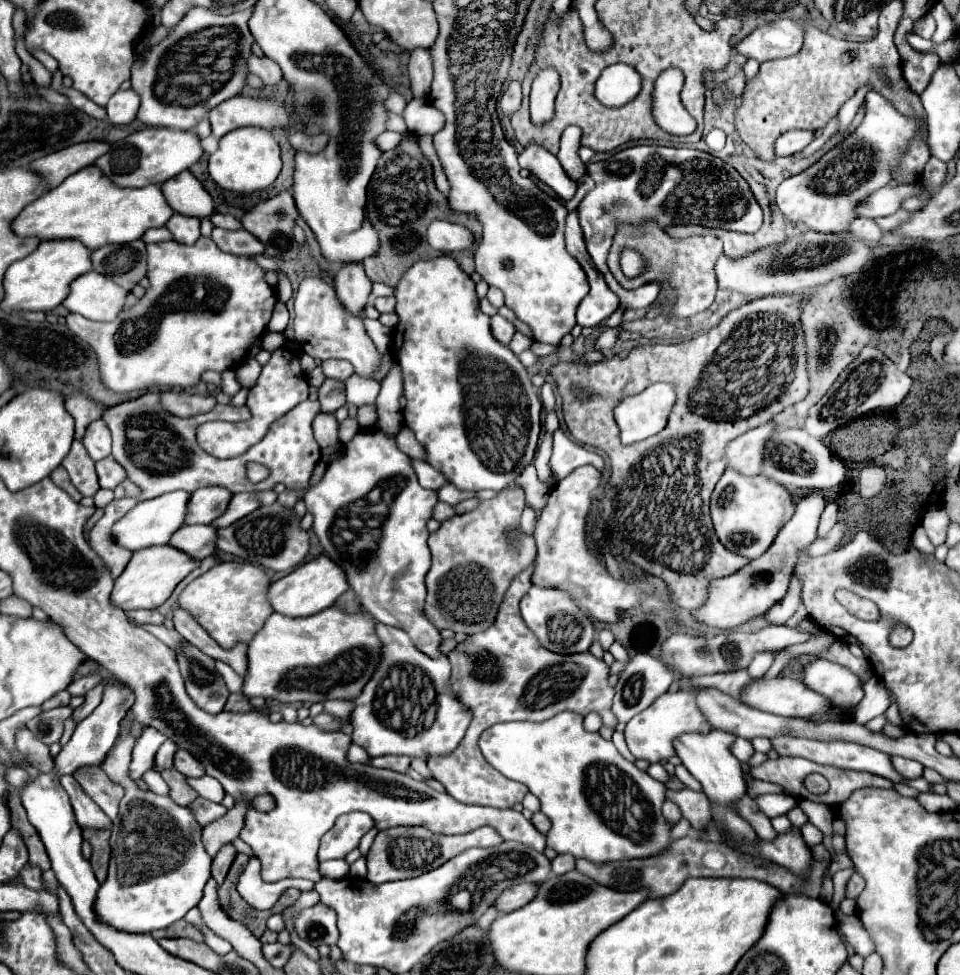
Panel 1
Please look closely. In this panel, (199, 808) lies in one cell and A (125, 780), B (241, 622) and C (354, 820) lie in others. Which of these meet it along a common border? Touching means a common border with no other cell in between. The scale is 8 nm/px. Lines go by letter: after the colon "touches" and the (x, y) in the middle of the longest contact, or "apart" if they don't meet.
A: touches (194, 817)
B: apart
C: apart

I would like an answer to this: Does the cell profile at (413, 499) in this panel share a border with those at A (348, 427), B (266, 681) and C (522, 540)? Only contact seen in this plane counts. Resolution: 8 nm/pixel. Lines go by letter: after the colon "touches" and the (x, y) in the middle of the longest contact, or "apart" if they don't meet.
A: touches (352, 438)
B: touches (370, 616)
C: touches (425, 586)

